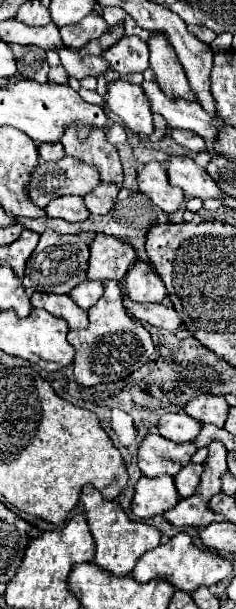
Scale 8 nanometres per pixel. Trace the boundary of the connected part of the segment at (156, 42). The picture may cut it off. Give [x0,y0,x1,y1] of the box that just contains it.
[149,33,195,101]

